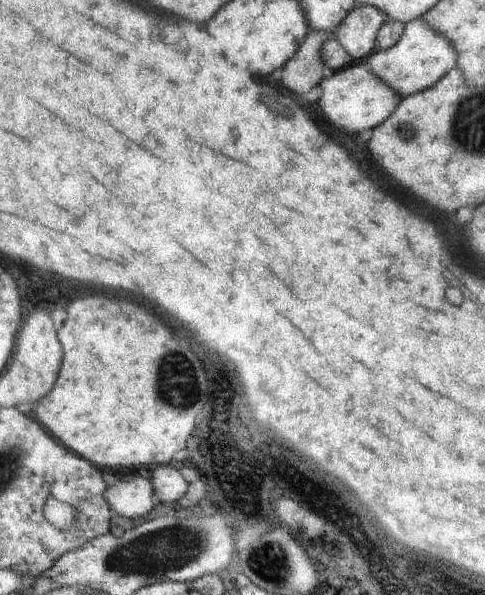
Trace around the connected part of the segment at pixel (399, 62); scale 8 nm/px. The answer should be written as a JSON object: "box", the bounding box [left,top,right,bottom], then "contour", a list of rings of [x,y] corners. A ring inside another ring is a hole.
{"box":[367,18,458,98],"contour":[[[416,18],[408,22],[402,40],[390,50],[380,50],[370,55],[367,64],[380,76],[386,80],[388,86],[392,86],[400,96],[406,98],[412,94],[423,92],[435,86],[444,76],[447,76],[458,66],[458,50],[444,36],[444,32],[436,32],[424,18]]]}

